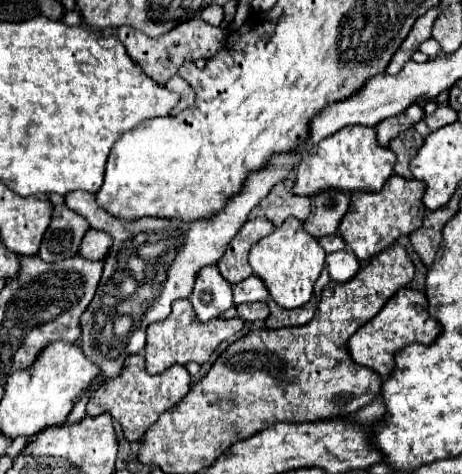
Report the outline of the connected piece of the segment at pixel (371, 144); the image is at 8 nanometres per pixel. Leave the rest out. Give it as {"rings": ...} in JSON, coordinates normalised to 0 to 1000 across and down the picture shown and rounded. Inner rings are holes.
{"rings":[[[745,268],[697,293],[641,352],[641,390],[636,407],[654,416],[675,416],[688,403],[732,399],[732,403],[792,403],[810,407],[831,395],[848,369],[857,344],[857,323],[831,314],[814,297],[814,272],[805,268]]]}

